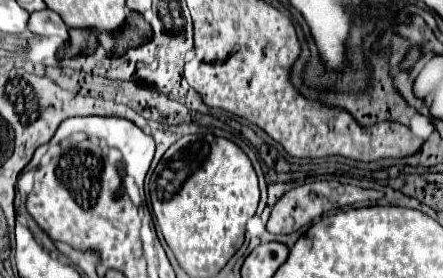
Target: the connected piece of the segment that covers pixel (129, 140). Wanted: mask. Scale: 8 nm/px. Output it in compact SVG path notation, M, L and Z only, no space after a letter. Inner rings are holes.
M74 116L74 118L66 118L58 126L58 130L56 130L54 138L52 138L52 144L58 144L58 142L66 140L74 132L84 132L90 138L102 138L102 140L106 140L106 144L110 148L120 150L122 152L122 160L124 160L126 174L134 178L134 182L138 184L143 200L145 199L144 180L146 172L150 168L150 162L154 158L154 138L150 134L142 132L134 122L130 122L126 118L116 118L116 116Z

